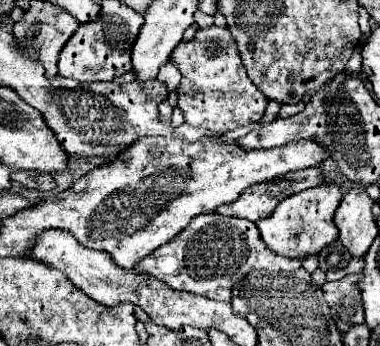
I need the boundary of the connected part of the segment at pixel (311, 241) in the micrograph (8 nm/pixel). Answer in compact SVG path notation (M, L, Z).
M323 184L319 188L311 188L305 192L299 192L291 198L285 198L279 202L279 206L273 210L271 218L263 218L257 224L259 234L267 248L271 248L275 254L283 258L295 258L303 260L305 256L315 256L323 248L331 246L339 236L339 230L333 222L333 214L341 202L341 190L335 184Z

